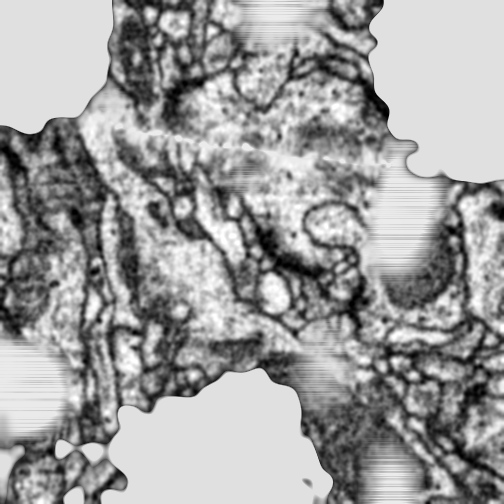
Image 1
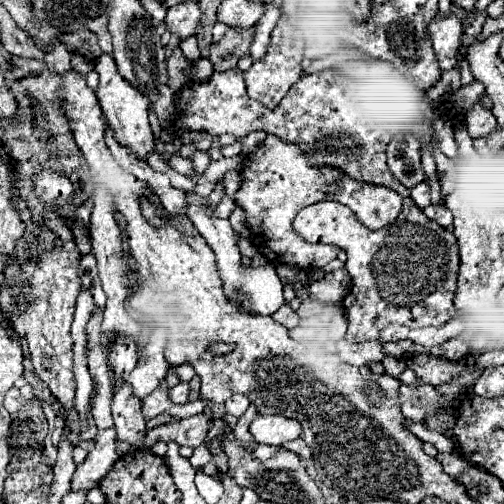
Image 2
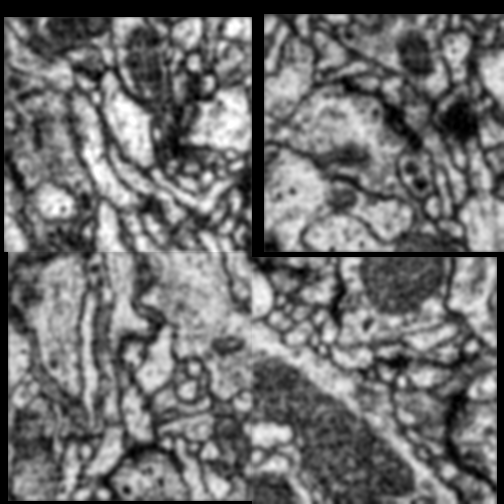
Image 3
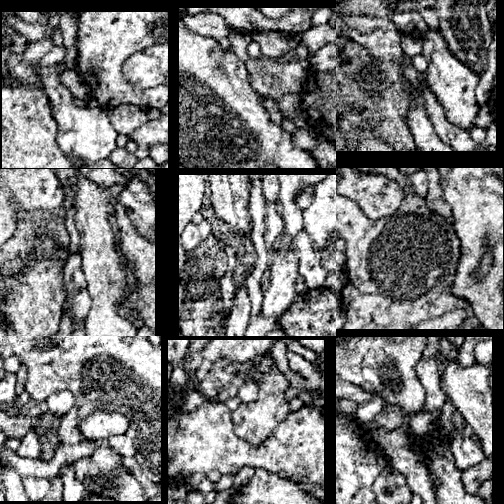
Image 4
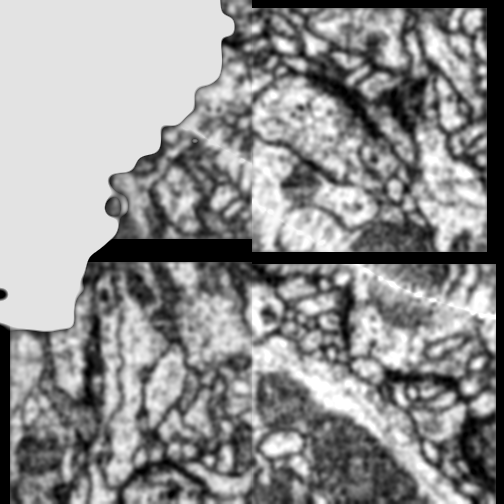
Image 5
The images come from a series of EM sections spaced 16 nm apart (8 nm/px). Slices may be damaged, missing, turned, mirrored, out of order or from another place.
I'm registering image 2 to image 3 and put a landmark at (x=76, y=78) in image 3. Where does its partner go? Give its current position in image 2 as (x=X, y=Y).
(x=72, y=61)

